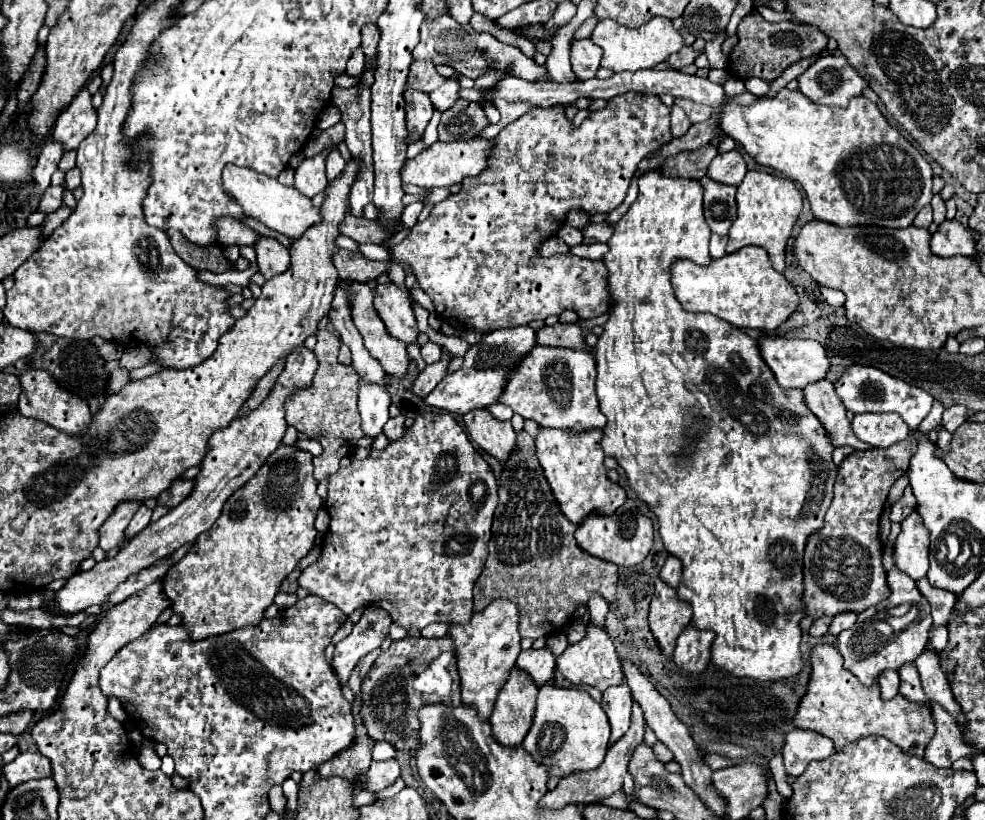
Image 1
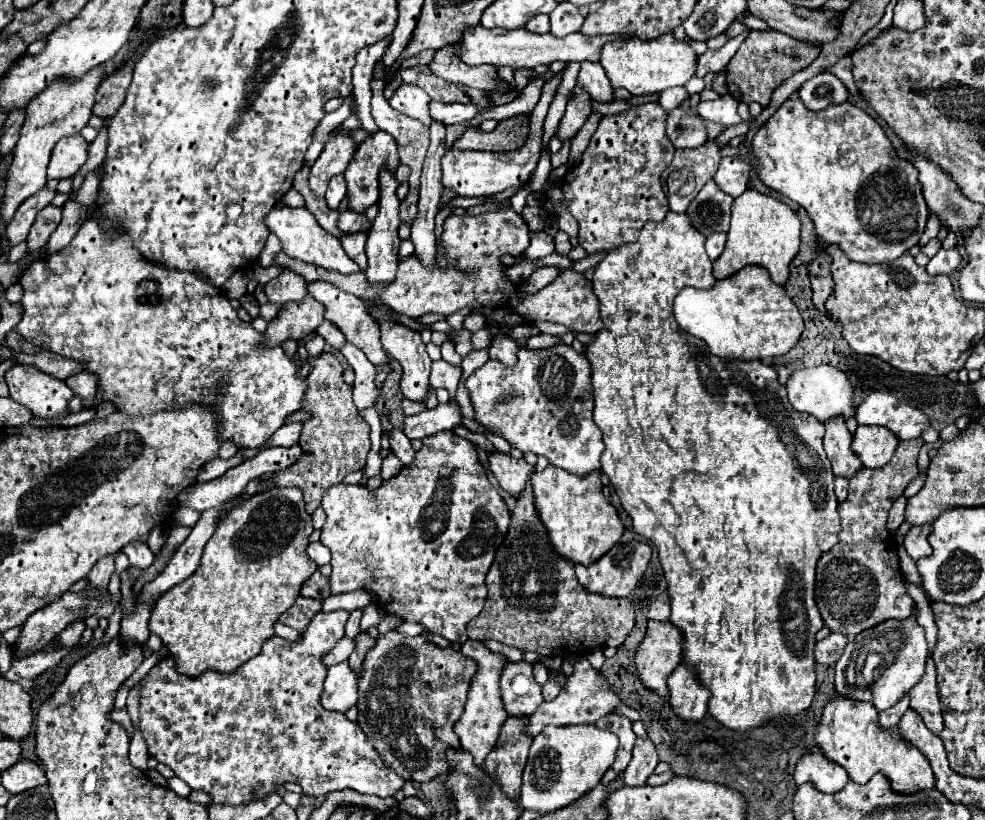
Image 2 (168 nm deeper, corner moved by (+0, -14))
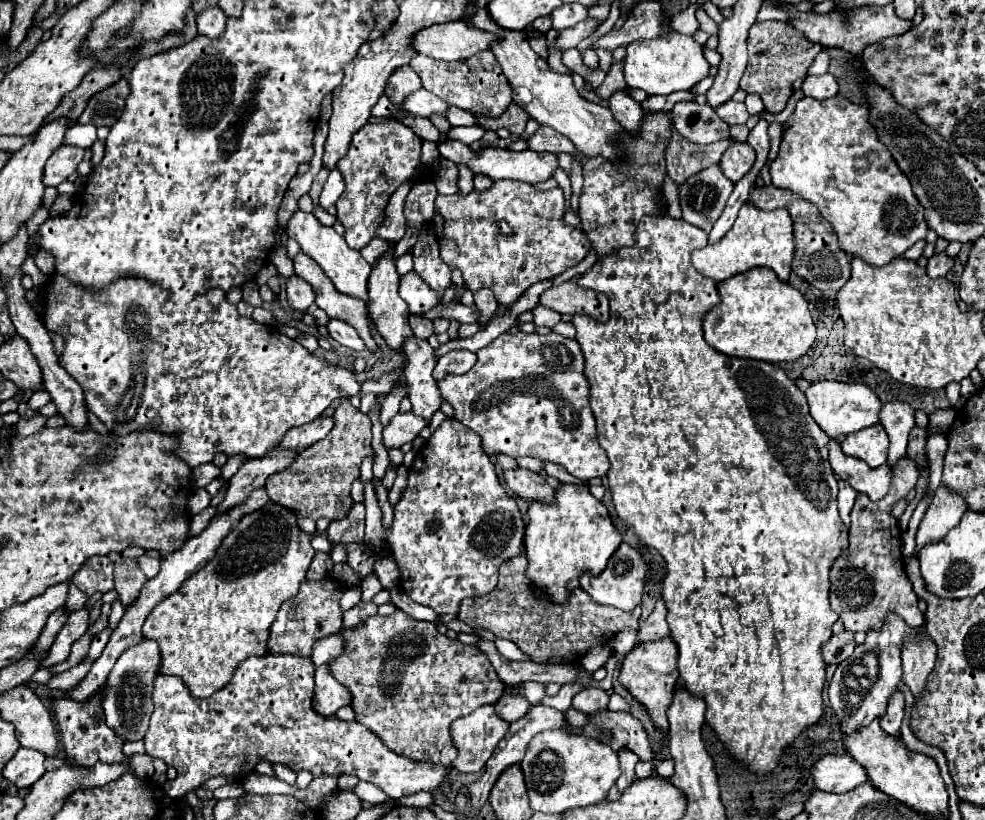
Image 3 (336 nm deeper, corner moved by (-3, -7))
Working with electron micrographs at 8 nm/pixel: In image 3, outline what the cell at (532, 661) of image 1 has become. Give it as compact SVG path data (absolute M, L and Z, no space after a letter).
M514 692L512 696L510 694L506 694L506 696L502 696L496 704L494 704L494 708L496 708L496 714L502 718L502 720L506 720L506 722L516 722L518 718L522 718L524 714L526 714L526 710L530 708L530 704L528 704L528 700L524 700L518 692Z

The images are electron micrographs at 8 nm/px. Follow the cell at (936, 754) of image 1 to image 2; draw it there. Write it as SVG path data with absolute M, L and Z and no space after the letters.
M931 657L927 659L927 669L925 675L921 677L921 683L909 689L909 697L911 697L911 707L923 717L927 729L935 735L941 735L945 725L943 725L937 685L935 685L935 663Z

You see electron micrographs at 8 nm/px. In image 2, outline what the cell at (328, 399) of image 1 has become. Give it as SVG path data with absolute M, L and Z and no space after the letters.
M321 353L311 363L311 371L307 375L307 391L305 401L301 403L301 411L309 413L311 417L303 421L303 431L299 437L299 445L303 449L301 457L293 467L285 471L277 471L273 475L277 485L283 487L301 487L305 493L305 507L313 513L323 493L343 481L343 477L351 471L363 469L367 453L371 449L369 441L369 425L363 421L359 411L353 407L351 401L351 387L343 381L343 367L333 353Z

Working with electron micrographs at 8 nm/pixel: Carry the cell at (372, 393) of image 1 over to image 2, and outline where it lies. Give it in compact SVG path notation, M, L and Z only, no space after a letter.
M345 343L341 347L341 353L345 355L347 363L355 371L355 383L353 383L353 403L359 411L377 405L379 399L379 389L375 385L375 367L367 361L365 353L357 349L351 343Z

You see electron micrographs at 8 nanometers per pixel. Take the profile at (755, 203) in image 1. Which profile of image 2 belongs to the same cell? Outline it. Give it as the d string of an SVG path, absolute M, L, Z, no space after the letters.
M753 189L745 191L733 201L727 245L721 257L713 261L713 275L717 279L723 279L731 277L745 265L761 265L769 271L771 279L777 285L785 285L789 277L789 263L799 253L799 231L801 221L789 205Z

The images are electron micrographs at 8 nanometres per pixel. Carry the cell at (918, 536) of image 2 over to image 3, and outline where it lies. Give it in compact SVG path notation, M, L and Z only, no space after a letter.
M944 484L936 488L936 494L924 514L924 520L918 528L916 536L916 548L918 552L928 542L938 542L940 536L944 536L952 526L958 524L960 516L968 510L968 504L964 498L960 498L956 492L950 492Z

